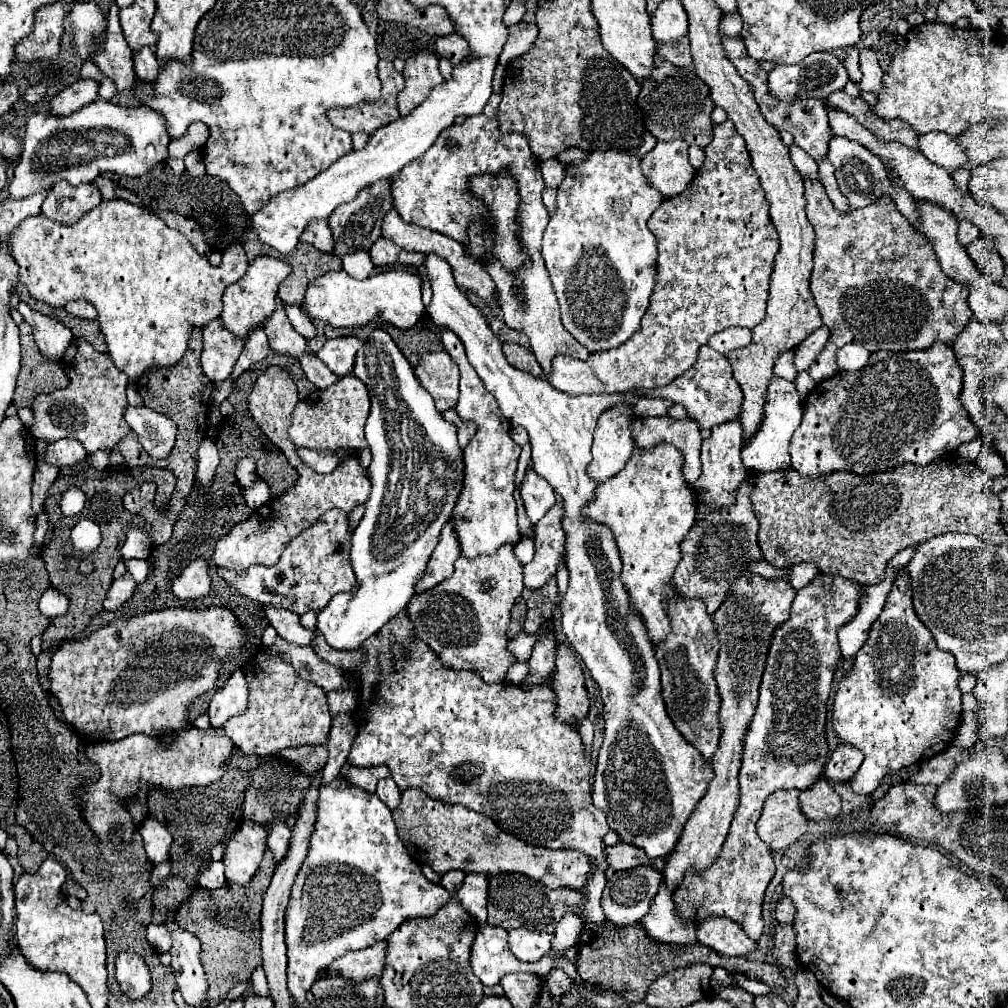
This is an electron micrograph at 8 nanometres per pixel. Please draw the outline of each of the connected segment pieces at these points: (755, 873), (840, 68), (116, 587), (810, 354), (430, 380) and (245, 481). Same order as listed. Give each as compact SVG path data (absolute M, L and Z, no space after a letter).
M818 574L808 586L796 592L790 618L774 630L772 640L770 640L766 668L764 668L760 690L758 690L760 700L758 700L754 718L748 726L748 734L744 738L744 756L742 756L742 768L740 768L740 806L734 814L730 832L726 836L726 842L714 866L708 866L706 870L702 870L702 874L686 874L686 878L682 880L682 886L674 890L672 900L676 906L676 914L684 922L698 926L706 918L722 916L722 918L730 918L738 922L752 940L758 940L762 936L764 932L762 900L764 900L766 886L776 872L776 866L774 866L770 848L758 838L756 822L760 818L762 804L772 794L772 790L780 790L780 788L808 790L816 780L820 780L820 776L824 776L824 764L826 764L826 752L828 752L826 702L830 696L830 686L832 686L836 664L840 660L836 632L840 630L840 626L844 626L858 614L862 596L864 596L862 584L846 580L842 576Z
M816 52L810 54L800 64L780 64L768 74L768 88L770 92L786 102L792 102L794 98L820 98L824 100L830 92L842 90L848 84L848 72L844 68L844 60L834 56L832 52Z
M126 574L122 578L116 578L104 598L104 608L106 610L114 610L114 608L120 608L124 602L126 602L126 596L132 596L132 590L134 590L136 582Z
M820 326L818 330L814 330L810 334L810 338L806 338L804 342L800 342L796 346L796 356L794 356L794 366L796 372L804 372L810 368L810 364L816 360L816 356L824 350L826 342L830 340L830 330L826 326Z
M446 352L424 354L422 362L414 370L416 378L436 400L438 412L456 406L458 400L458 368L450 362Z
M244 460L238 464L238 470L236 470L236 476L240 480L240 484L244 488L252 488L256 482L258 482L258 474L256 474L256 466L252 460Z

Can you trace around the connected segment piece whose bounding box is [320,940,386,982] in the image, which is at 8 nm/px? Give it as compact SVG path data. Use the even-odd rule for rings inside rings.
M380 940L364 950L356 950L336 958L332 966L326 968L326 972L322 972L320 976L338 970L344 980L352 980L352 982L380 978L384 970L384 960L386 960L386 940Z

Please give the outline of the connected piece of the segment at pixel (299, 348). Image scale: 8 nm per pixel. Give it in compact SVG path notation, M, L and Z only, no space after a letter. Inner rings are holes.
M282 304L276 306L276 312L268 318L266 328L264 328L270 348L278 354L286 354L294 360L300 360L304 354L308 354L308 344L306 338L300 336L286 314L282 312Z

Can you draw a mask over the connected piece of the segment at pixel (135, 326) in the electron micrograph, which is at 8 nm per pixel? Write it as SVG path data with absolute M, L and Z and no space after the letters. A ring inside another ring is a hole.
M114 198L114 200L102 200L100 206L96 206L94 210L86 212L76 224L72 226L66 226L66 224L58 224L58 222L52 222L48 220L44 214L38 214L34 218L28 218L26 222L22 222L18 226L18 230L14 230L12 238L12 254L14 258L20 262L20 282L30 290L32 298L40 300L40 302L46 302L50 304L52 308L64 308L66 302L70 300L86 300L90 304L94 304L94 308L98 310L98 322L100 322L100 330L104 332L106 336L106 344L108 344L108 354L112 356L114 364L118 370L122 370L124 374L128 374L128 380L130 382L136 382L148 368L154 368L154 366L174 366L182 360L186 348L188 348L188 340L190 340L190 334L194 328L204 328L208 326L214 318L218 318L218 314L222 312L222 294L224 290L238 282L246 272L248 272L248 258L246 258L246 252L242 248L242 244L234 242L234 246L228 246L224 252L222 252L222 264L218 268L214 268L206 256L200 256L194 246L174 228L168 228L166 222L160 218L160 216L154 216L152 212L144 210L142 206L138 208L138 204L132 204L128 200L122 200L122 198Z

